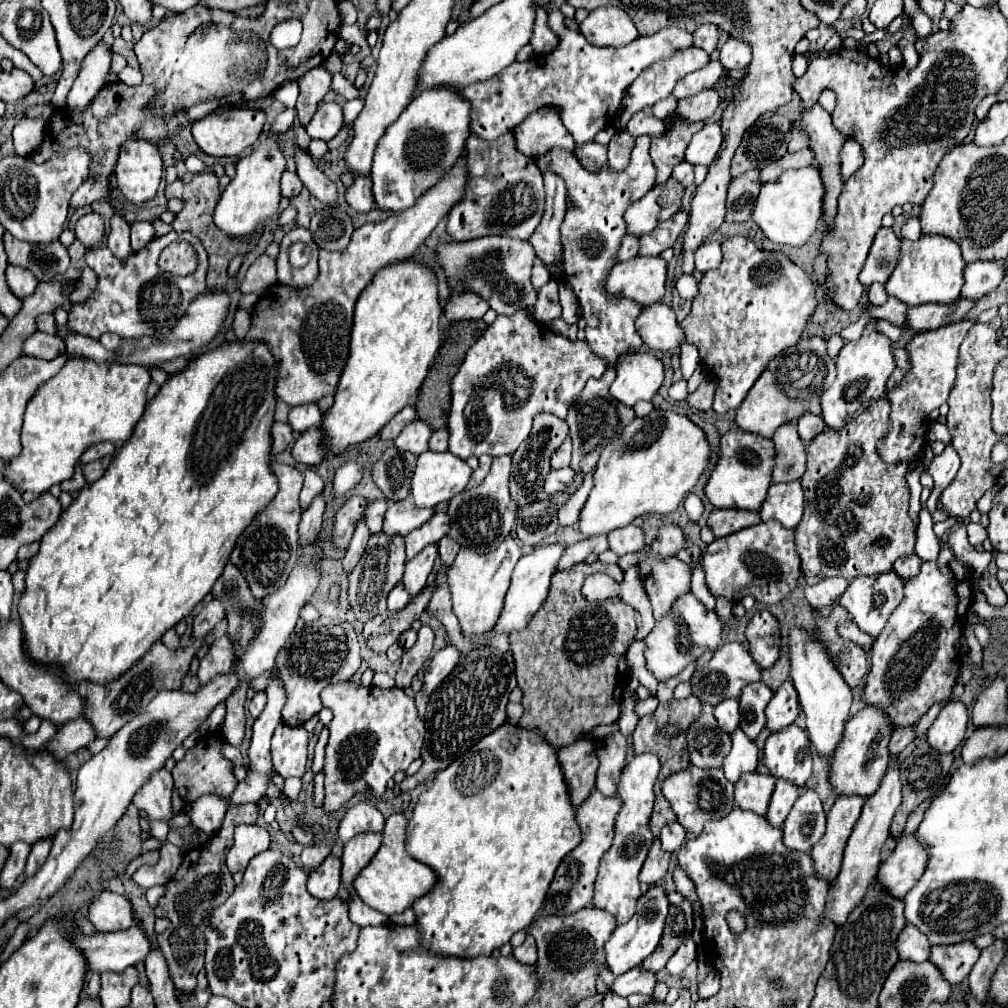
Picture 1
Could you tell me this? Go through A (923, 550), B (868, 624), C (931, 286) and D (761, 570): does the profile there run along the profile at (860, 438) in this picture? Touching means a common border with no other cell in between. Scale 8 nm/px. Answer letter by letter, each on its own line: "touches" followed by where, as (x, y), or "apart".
A: touches (916, 539)
B: touches (870, 574)
C: apart
D: touches (798, 556)

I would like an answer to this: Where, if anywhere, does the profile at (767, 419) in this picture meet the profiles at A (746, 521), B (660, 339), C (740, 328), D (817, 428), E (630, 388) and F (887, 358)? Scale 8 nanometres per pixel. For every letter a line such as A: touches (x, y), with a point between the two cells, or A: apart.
A: apart
B: apart
C: touches (765, 370)
D: touches (806, 413)
E: apart
F: touches (828, 387)

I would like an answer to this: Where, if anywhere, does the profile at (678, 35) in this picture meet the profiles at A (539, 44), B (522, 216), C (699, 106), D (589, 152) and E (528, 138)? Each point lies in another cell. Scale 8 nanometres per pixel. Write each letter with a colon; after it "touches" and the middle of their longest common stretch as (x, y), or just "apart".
A: touches (555, 33)
B: touches (490, 139)
C: apart
D: touches (584, 144)
E: touches (559, 115)

